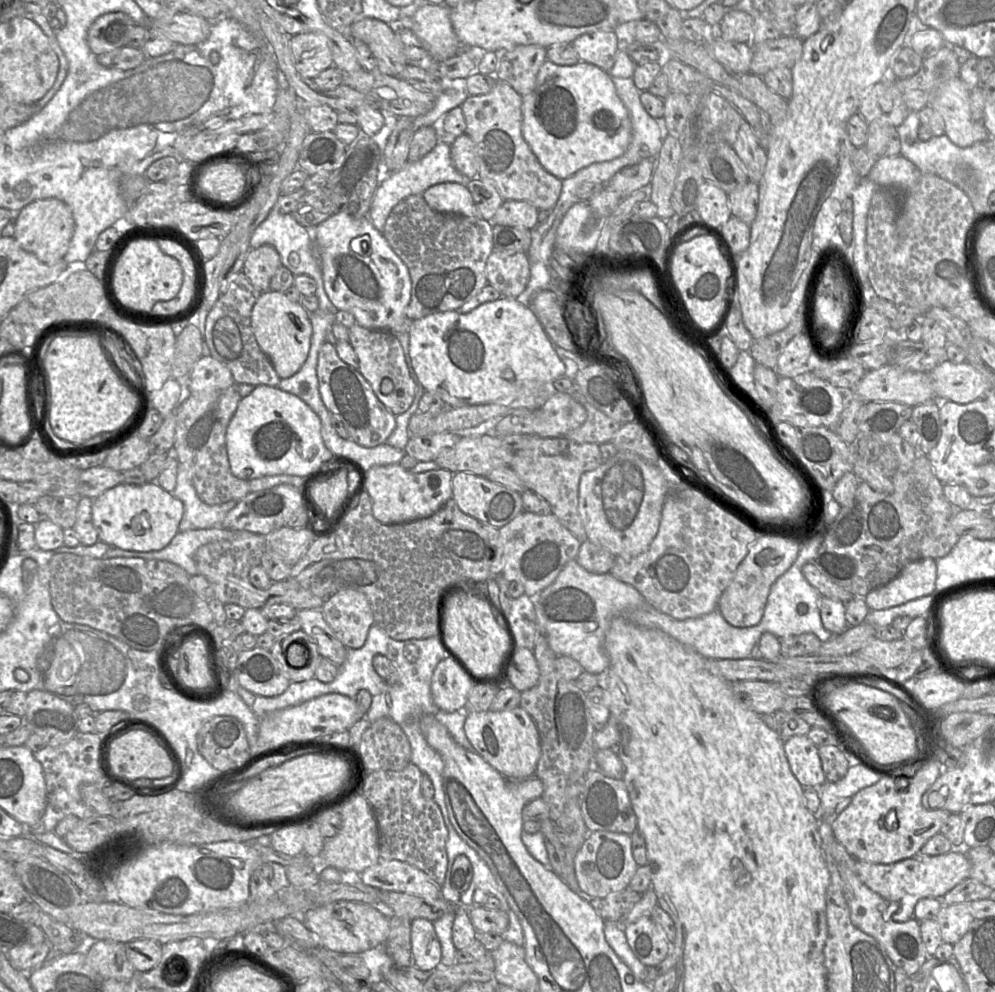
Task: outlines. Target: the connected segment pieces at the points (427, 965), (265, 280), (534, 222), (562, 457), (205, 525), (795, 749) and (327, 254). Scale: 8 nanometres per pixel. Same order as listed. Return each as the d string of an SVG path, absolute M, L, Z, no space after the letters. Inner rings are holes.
M412 920L412 952L415 966L422 971L435 970L442 960L442 945L435 932L434 921Z
M263 245L248 252L242 272L260 292L270 290L270 281L282 265L277 250L271 245Z
M504 201L496 211L494 217L489 220L492 225L534 229L538 225L539 210L525 201Z
M532 437L528 447L514 453L510 468L524 482L526 489L545 499L551 512L581 542L587 539L578 512L579 482L582 474L597 469L603 464L600 448L593 443L575 443L566 437Z
M178 461L177 484L171 493L184 505L184 514L179 524L179 532L208 529L221 526L227 513L239 503L231 500L219 505L208 505L197 495L187 470Z
M794 735L785 740L784 752L793 775L803 788L817 789L826 781L818 747L806 735Z
M338 211L312 231L320 250L325 291L333 305L338 311L352 313L356 323L364 328L392 333L391 329L406 317L405 311L411 299L412 287L407 266L393 251L384 235L373 226L368 216L356 219L346 211Z

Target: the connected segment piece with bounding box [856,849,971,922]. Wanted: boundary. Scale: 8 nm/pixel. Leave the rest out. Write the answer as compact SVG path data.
M966 849L936 856L916 854L901 861L882 864L856 860L856 872L862 882L890 904L891 919L906 922L914 917L917 902L923 898L942 899L944 895L970 875L971 864Z

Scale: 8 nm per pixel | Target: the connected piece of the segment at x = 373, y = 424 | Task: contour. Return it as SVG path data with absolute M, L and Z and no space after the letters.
M327 341L319 351L317 377L324 405L342 421L350 435L350 440L367 448L386 443L396 427L396 416L377 398L371 385L359 370L343 362L336 352L335 345Z

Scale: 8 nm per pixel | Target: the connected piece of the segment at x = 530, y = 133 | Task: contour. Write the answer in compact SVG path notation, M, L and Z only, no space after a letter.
M546 59L537 74L535 89L522 97L522 135L541 166L565 180L593 163L623 155L632 128L608 72L583 61L562 66Z

